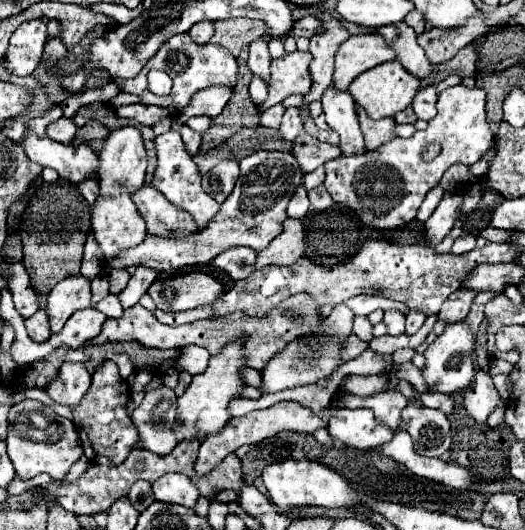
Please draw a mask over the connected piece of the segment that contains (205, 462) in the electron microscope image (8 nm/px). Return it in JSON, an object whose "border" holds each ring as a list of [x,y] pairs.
{"border":[[[284,401],[284,403],[272,405],[272,407],[264,409],[264,411],[252,411],[252,413],[248,413],[248,415],[244,415],[244,417],[234,417],[234,421],[228,425],[226,431],[218,433],[218,435],[214,435],[214,437],[206,437],[206,441],[202,441],[200,453],[198,453],[198,461],[194,463],[194,469],[196,469],[196,473],[202,477],[202,475],[210,473],[220,461],[226,459],[226,455],[234,453],[238,447],[248,445],[248,443],[258,443],[258,441],[268,439],[268,437],[274,437],[274,435],[280,433],[280,431],[312,433],[312,431],[316,431],[318,427],[324,427],[324,423],[330,419],[330,415],[332,415],[336,409],[338,409],[338,407],[332,407],[332,405],[330,405],[330,407],[324,411],[324,415],[320,417],[320,415],[314,415],[310,409],[298,405],[298,403],[292,403],[292,401],[286,403],[286,401]]]}

